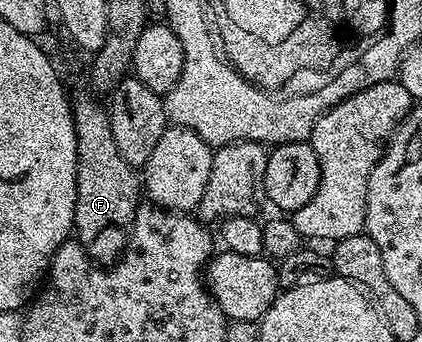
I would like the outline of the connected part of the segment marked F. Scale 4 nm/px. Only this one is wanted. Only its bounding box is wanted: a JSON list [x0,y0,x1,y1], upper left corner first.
[72,97,144,264]

